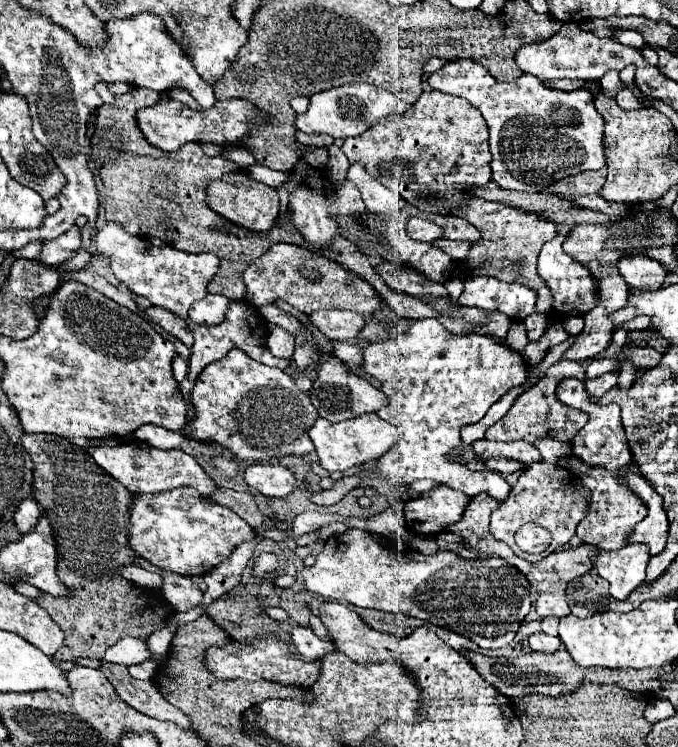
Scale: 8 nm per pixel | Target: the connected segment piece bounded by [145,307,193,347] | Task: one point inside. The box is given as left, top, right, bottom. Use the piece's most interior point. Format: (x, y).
(175, 325)

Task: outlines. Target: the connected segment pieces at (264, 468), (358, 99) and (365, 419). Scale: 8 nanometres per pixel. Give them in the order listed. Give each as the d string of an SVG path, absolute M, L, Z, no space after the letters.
M271 463L249 465L245 471L244 479L249 487L270 497L288 495L297 483L293 471L289 471L283 465L271 465Z
M353 83L353 85L341 85L341 87L313 95L307 113L297 115L295 125L299 131L307 135L327 133L331 137L351 137L351 135L365 133L383 117L401 115L405 111L407 111L407 105L395 93L369 83Z
M365 413L355 419L331 423L327 419L317 419L317 423L309 429L309 437L315 443L315 451L319 457L319 463L327 471L345 471L353 465L361 465L369 459L377 459L383 453L389 451L389 447L399 439L399 429L391 423L383 421L377 413Z

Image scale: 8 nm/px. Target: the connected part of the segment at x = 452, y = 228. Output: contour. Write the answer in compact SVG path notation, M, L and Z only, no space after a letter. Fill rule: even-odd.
M447 215L447 223L443 221L437 221L443 225L443 237L445 239L461 239L461 241L477 241L479 239L479 233L475 231L473 225L469 225L469 221L461 219L461 217L453 217L453 215Z

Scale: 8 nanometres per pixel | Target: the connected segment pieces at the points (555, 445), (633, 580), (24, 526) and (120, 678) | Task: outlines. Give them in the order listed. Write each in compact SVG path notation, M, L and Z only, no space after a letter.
M545 438L535 443L535 447L541 448L540 455L546 463L556 464L562 454L572 453L572 446L569 443Z
M629 543L617 551L597 549L597 553L591 557L593 571L609 581L609 593L619 601L645 581L649 559L651 555L645 543Z
M33 497L25 499L25 501L19 505L17 513L15 513L15 525L17 525L19 533L23 533L23 535L29 533L29 531L35 527L35 523L39 521L39 517L41 517L41 509L37 509L35 499L33 499Z
M103 661L103 665L99 669L103 669L107 673L107 679L115 685L119 697L127 705L135 707L137 711L141 711L149 717L155 717L155 719L161 719L161 721L173 721L181 729L195 731L191 719L185 717L185 713L181 709L167 703L151 681L133 679L125 665L111 665L111 663Z

